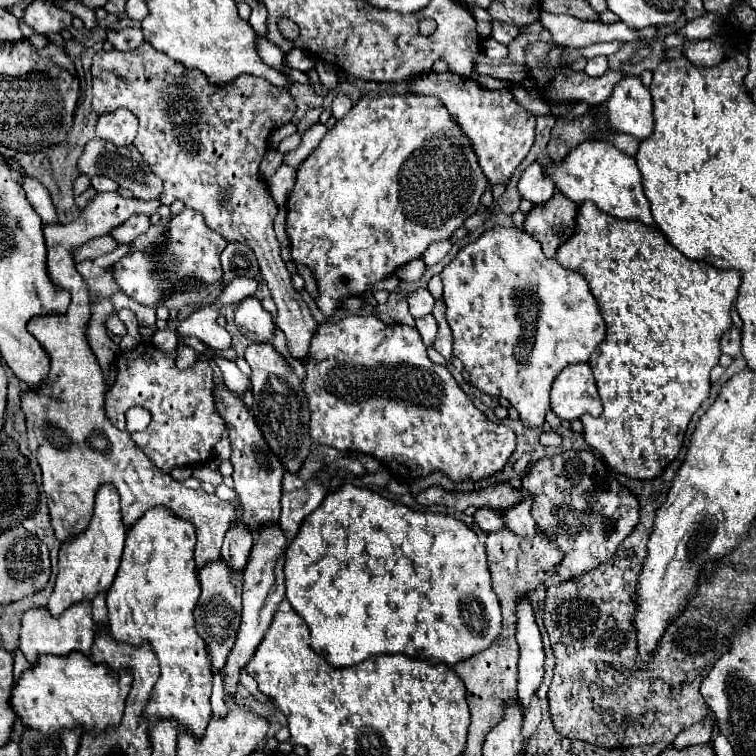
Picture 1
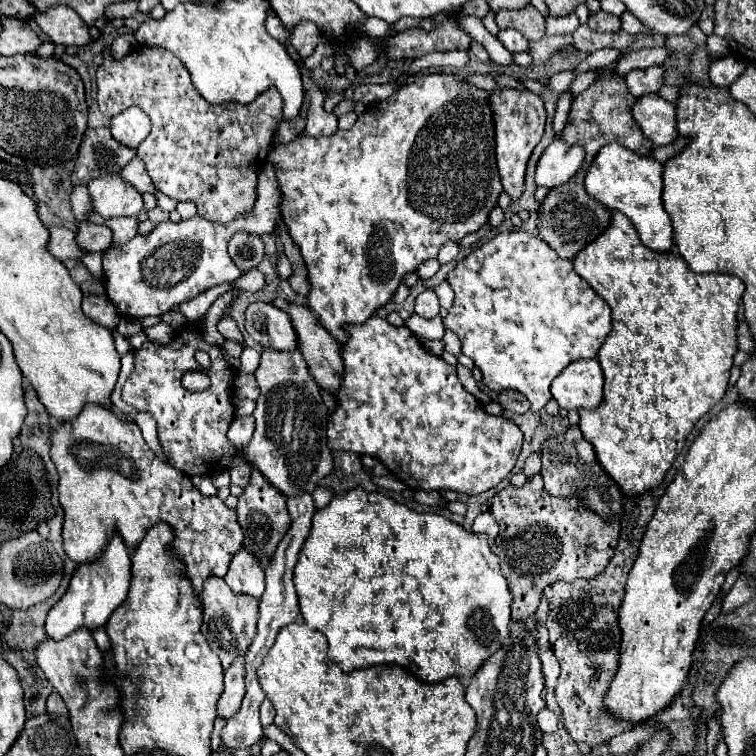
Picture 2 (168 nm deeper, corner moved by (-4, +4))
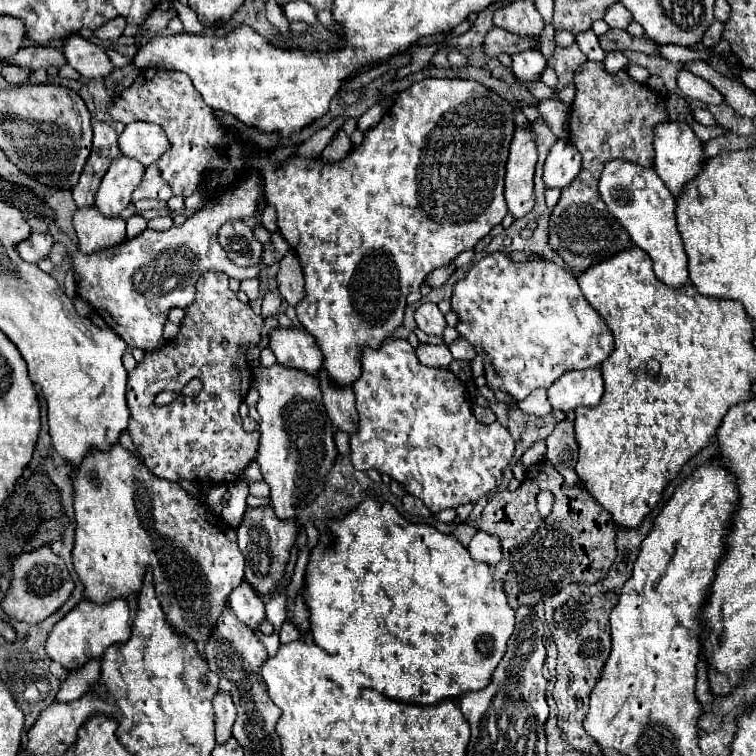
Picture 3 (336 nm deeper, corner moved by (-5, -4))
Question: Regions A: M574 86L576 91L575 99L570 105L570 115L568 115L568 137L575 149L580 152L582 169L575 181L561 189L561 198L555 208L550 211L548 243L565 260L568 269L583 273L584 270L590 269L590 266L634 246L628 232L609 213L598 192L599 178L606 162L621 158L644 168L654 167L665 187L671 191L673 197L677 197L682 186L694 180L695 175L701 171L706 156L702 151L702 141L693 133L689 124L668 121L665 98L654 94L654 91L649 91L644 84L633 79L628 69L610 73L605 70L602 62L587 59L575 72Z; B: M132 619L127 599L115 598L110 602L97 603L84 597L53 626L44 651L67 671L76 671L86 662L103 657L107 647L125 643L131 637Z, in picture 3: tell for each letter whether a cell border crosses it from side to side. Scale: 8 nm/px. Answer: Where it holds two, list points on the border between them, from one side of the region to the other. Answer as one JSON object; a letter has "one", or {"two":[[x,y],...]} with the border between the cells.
{"A":{"two":[[667,121],[660,121],[653,127],[654,166]]},"B":"one"}

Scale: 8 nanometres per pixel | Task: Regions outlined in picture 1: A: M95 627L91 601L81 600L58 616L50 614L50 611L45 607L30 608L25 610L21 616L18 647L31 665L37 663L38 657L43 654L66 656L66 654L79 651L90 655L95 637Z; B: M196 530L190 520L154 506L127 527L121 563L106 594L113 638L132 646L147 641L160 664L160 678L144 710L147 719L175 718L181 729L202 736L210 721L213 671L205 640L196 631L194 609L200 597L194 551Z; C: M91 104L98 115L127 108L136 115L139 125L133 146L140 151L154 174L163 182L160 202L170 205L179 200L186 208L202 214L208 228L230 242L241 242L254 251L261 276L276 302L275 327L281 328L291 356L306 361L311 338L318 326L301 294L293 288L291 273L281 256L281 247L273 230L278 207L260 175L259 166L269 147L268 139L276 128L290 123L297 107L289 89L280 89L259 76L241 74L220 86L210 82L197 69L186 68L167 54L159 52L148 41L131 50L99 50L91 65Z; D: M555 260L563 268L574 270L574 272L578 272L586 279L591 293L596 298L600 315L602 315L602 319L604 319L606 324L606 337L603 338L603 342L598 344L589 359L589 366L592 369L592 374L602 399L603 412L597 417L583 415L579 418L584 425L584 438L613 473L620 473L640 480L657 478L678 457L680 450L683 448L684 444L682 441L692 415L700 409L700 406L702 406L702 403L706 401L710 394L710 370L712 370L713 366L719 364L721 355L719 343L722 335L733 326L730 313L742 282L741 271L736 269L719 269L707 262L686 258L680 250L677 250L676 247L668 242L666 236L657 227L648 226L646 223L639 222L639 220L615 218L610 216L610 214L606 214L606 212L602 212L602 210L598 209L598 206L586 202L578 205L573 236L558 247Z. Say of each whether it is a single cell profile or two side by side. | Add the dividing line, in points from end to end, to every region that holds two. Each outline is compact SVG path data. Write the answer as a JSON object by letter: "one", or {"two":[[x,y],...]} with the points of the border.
{"A":"one","B":"one","C":"one","D":"one"}

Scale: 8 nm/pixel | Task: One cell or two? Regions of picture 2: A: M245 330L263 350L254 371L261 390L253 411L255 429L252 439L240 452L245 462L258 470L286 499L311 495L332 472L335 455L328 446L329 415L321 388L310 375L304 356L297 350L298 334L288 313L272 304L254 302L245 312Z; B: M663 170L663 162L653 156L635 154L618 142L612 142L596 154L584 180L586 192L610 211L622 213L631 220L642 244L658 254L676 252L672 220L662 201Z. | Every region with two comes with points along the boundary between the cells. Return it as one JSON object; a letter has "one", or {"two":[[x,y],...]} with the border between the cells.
{"A":{"two":[[263,349],[266,347],[277,350],[296,349]]},"B":"one"}

